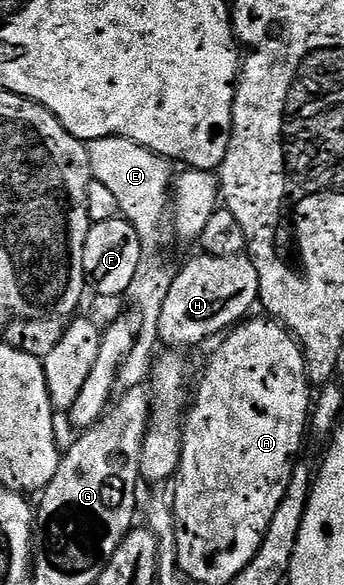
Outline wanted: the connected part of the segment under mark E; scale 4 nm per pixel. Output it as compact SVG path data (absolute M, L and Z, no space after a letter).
M99 138L87 143L87 148L93 179L117 198L122 217L130 223L134 232L138 232L138 240L142 244L142 260L138 264L138 272L134 272L134 280L130 280L126 295L127 301L136 305L138 332L130 356L126 356L126 360L122 360L122 368L118 368L116 390L123 392L149 381L154 365L152 353L160 342L160 313L162 304L166 304L166 292L170 292L170 270L168 274L163 258L164 218L166 222L170 210L169 163L129 138Z

